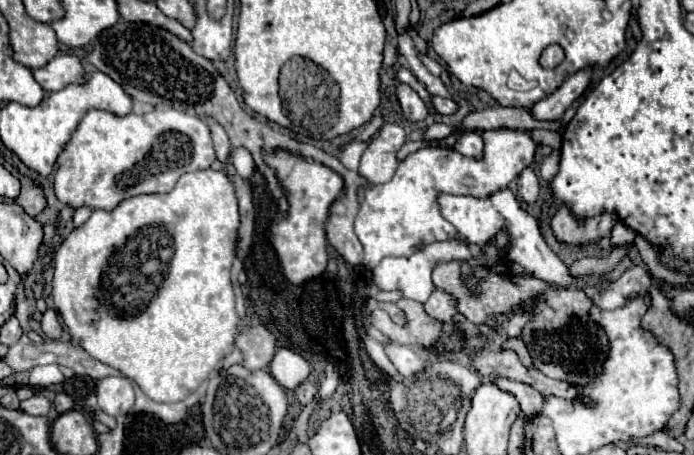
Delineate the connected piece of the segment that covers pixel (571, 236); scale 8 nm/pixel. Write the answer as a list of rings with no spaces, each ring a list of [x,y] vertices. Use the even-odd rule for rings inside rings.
[[[566,206],[558,210],[558,214],[550,220],[552,232],[558,242],[564,242],[568,246],[582,246],[592,244],[610,234],[612,226],[618,222],[614,214],[600,214],[594,218],[588,218],[584,222],[578,222]]]

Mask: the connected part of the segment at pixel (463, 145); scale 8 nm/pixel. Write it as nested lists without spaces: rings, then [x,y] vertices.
[[[462,134],[458,140],[456,140],[456,144],[454,144],[454,148],[460,152],[460,154],[464,154],[464,156],[476,156],[476,158],[480,158],[480,154],[482,154],[482,146],[484,146],[484,140],[482,140],[482,136],[470,136],[470,134]]]

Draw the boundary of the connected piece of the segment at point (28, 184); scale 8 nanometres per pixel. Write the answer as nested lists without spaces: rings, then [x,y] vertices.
[[[20,176],[20,182],[22,182],[22,190],[20,190],[20,206],[30,214],[30,216],[38,216],[44,206],[46,206],[46,200],[44,200],[44,192],[42,188],[38,188],[30,178],[24,178]]]

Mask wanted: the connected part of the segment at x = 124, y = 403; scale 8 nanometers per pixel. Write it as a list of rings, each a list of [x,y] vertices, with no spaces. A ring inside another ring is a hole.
[[[110,376],[98,382],[96,398],[102,412],[110,416],[128,414],[134,406],[134,388],[132,382],[124,376]]]

